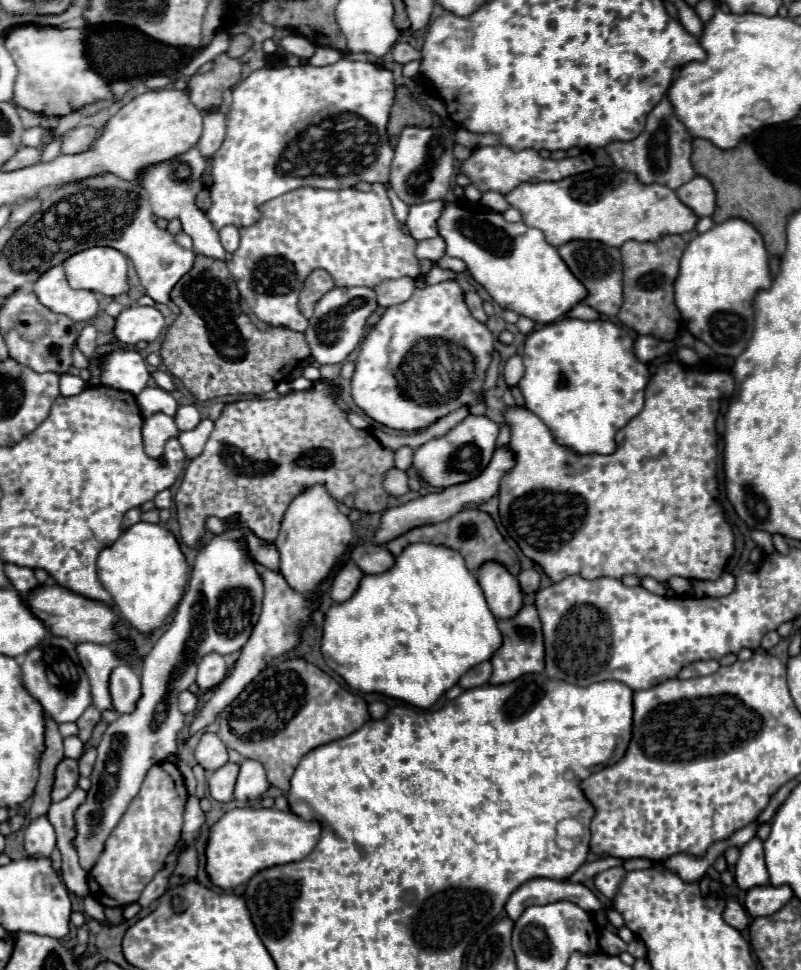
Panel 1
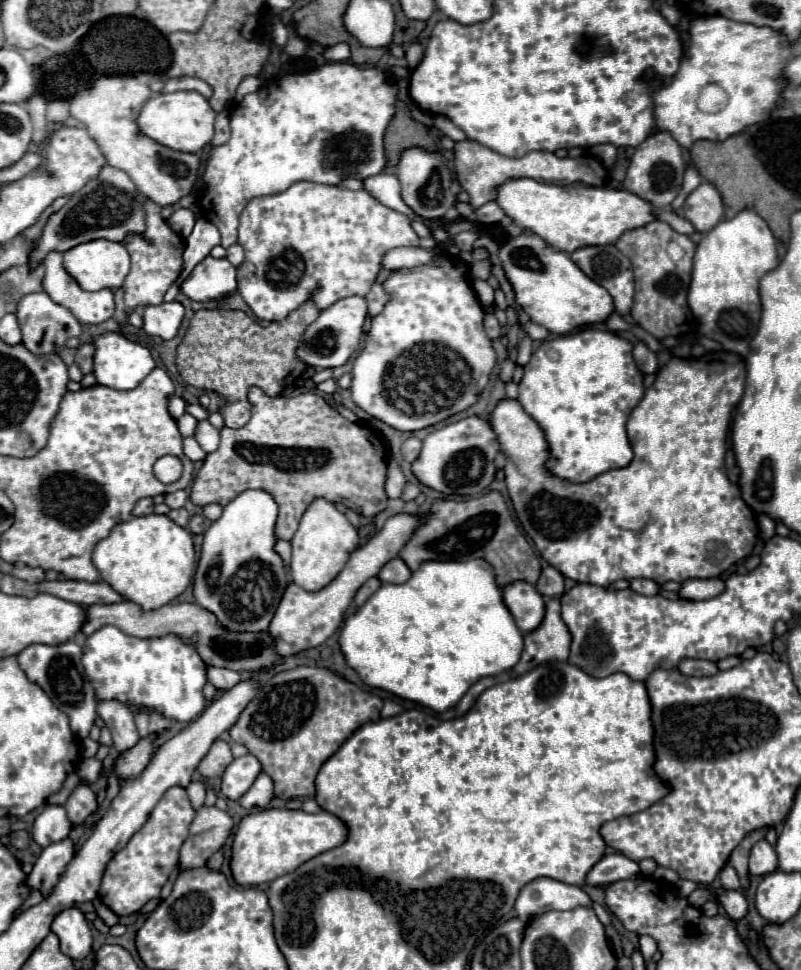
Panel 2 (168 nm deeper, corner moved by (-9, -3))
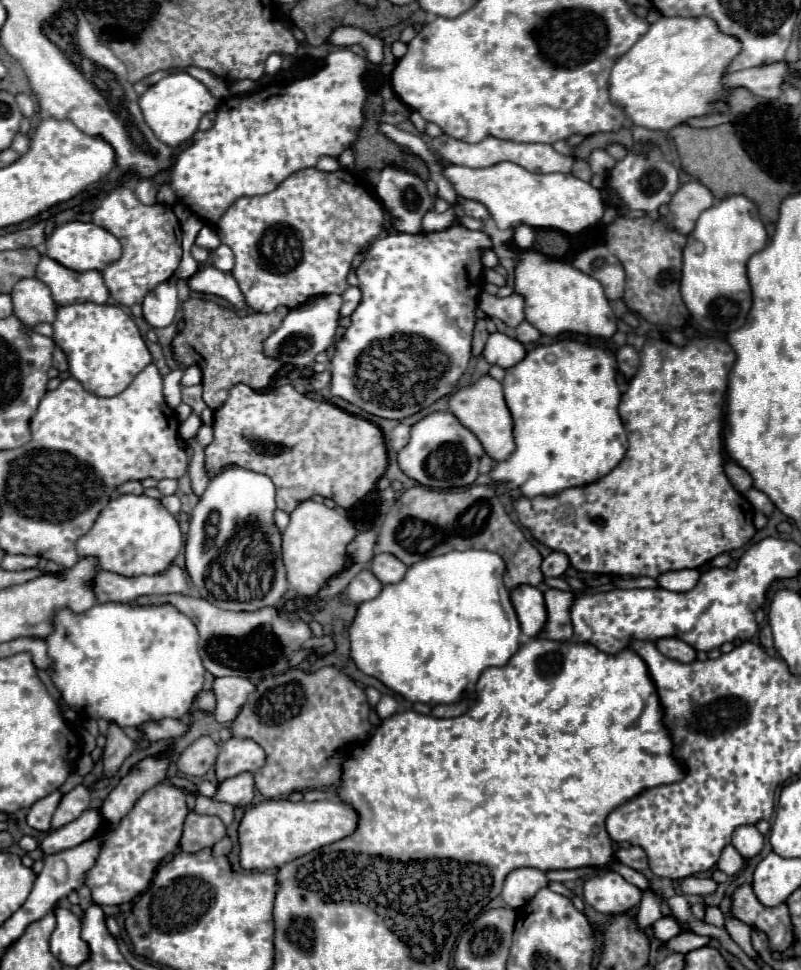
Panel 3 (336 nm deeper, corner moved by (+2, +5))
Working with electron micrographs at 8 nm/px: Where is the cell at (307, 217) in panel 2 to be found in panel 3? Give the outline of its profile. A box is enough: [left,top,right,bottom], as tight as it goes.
[215,169,385,313]

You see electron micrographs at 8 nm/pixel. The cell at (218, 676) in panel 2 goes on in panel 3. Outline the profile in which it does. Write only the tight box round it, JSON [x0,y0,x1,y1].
[213,677,255,723]

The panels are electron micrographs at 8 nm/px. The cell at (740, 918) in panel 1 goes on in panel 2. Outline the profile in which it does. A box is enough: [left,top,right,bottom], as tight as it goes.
[716,891,748,919]

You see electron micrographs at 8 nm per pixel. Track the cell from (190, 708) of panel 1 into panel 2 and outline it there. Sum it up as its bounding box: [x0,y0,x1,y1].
[82,625,208,723]

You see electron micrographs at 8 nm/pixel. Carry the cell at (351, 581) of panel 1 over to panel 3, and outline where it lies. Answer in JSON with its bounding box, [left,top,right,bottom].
[347,569,381,603]

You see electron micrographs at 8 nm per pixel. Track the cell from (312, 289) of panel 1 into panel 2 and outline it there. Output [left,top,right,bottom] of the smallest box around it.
[176,301,320,429]

